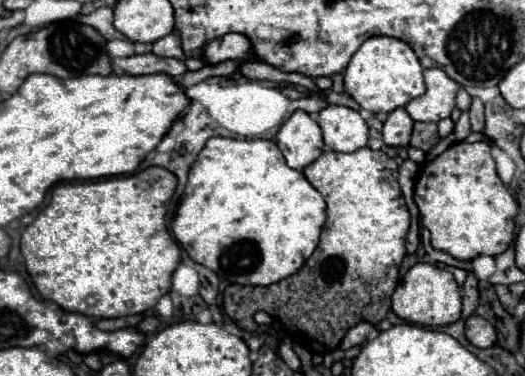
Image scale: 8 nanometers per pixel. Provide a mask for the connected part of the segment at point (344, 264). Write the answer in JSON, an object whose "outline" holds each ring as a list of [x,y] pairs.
{"outline":[[[368,146],[360,148],[352,154],[342,154],[334,150],[324,150],[318,160],[304,168],[306,180],[324,196],[328,204],[328,218],[322,228],[320,242],[314,254],[306,260],[306,264],[290,278],[276,282],[272,286],[240,286],[230,284],[230,290],[224,290],[224,312],[242,328],[242,330],[256,330],[254,314],[264,310],[274,320],[278,320],[288,336],[294,342],[310,346],[314,354],[328,354],[338,348],[344,334],[350,326],[360,322],[378,324],[386,312],[390,310],[390,296],[398,286],[398,268],[406,254],[406,234],[410,228],[410,212],[404,204],[402,190],[398,186],[398,166],[396,162],[384,154],[374,152]]]}

